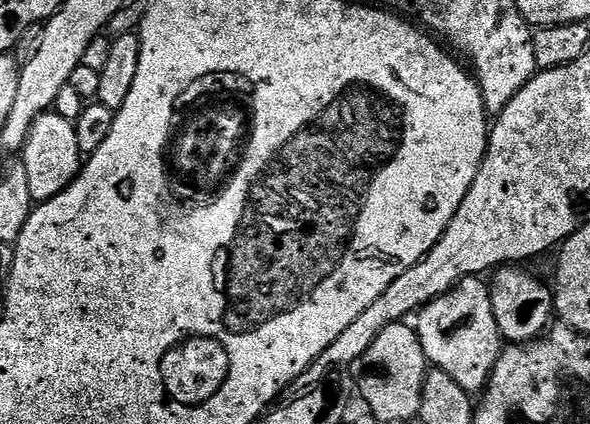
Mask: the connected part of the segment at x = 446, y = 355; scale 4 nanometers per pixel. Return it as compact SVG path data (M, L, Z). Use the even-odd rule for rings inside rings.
M480 277L456 282L450 290L421 307L415 315L415 329L430 367L447 372L470 396L484 391L501 355L503 339L499 324L495 324L495 308L491 308L488 285Z

